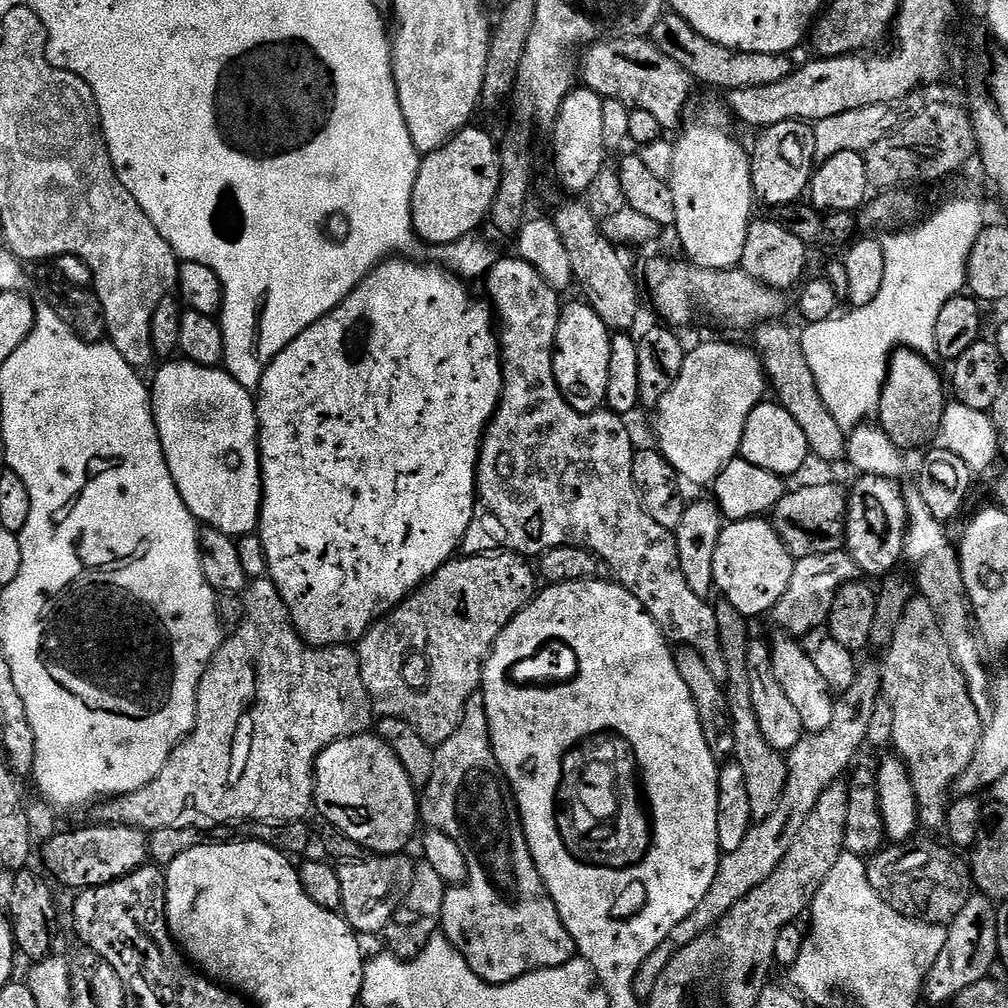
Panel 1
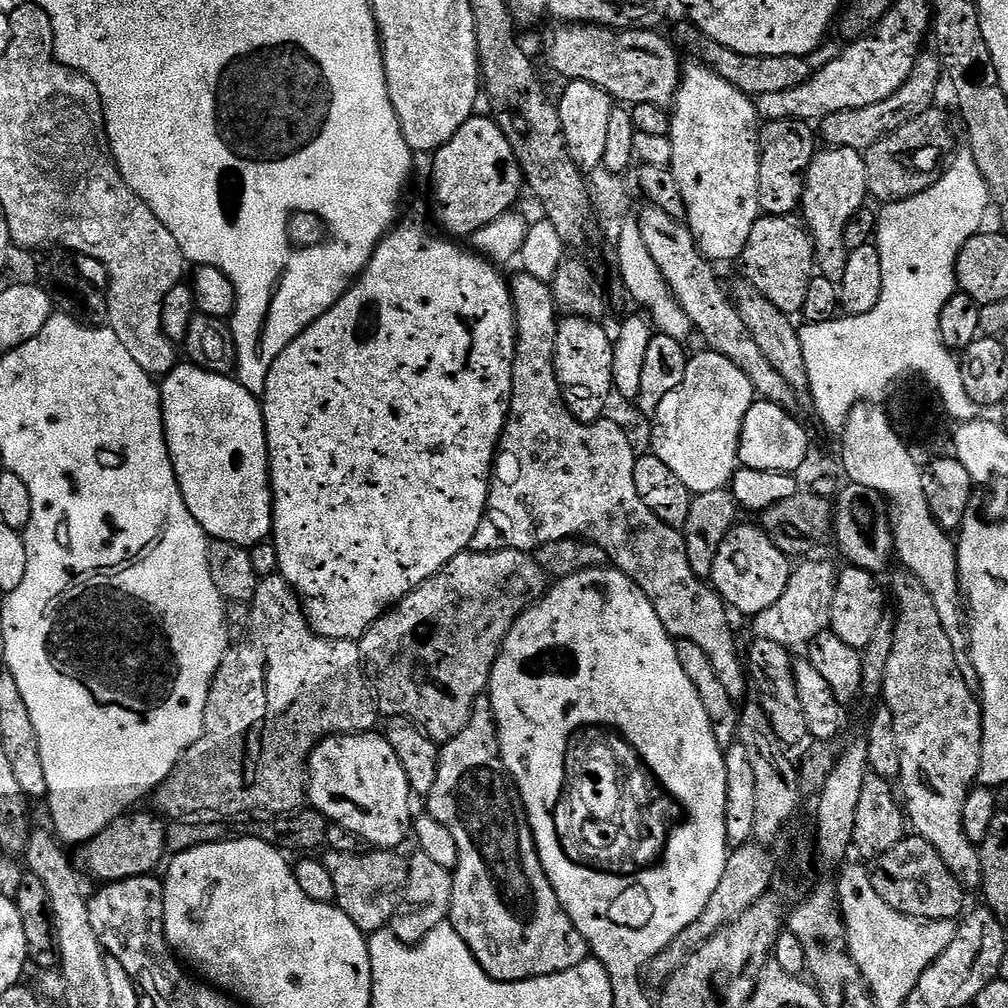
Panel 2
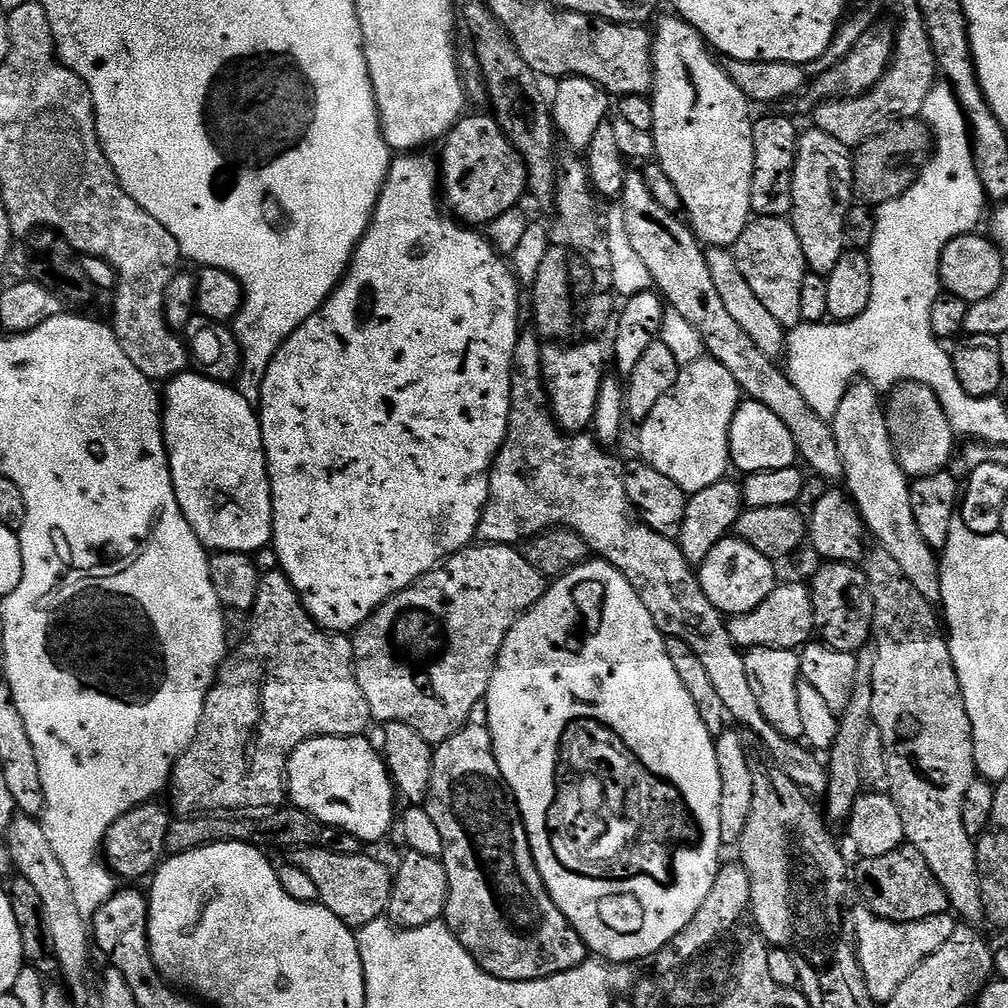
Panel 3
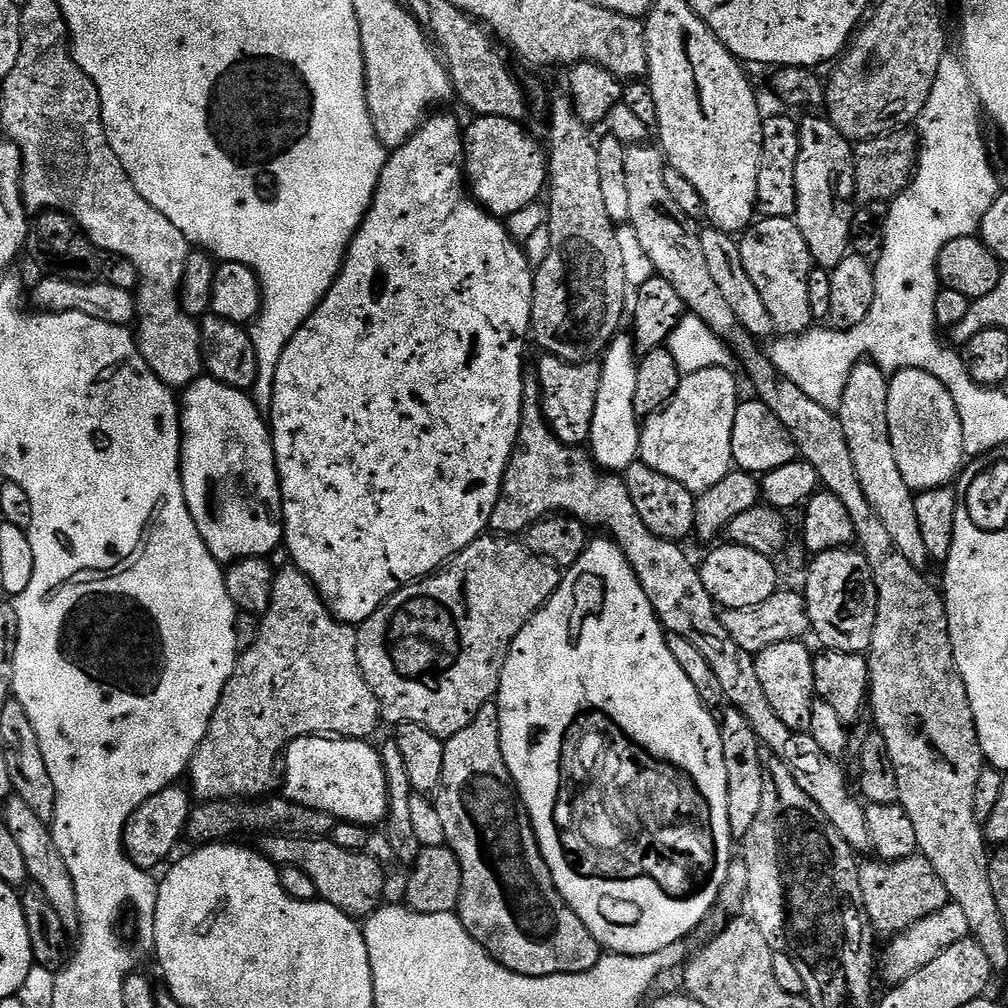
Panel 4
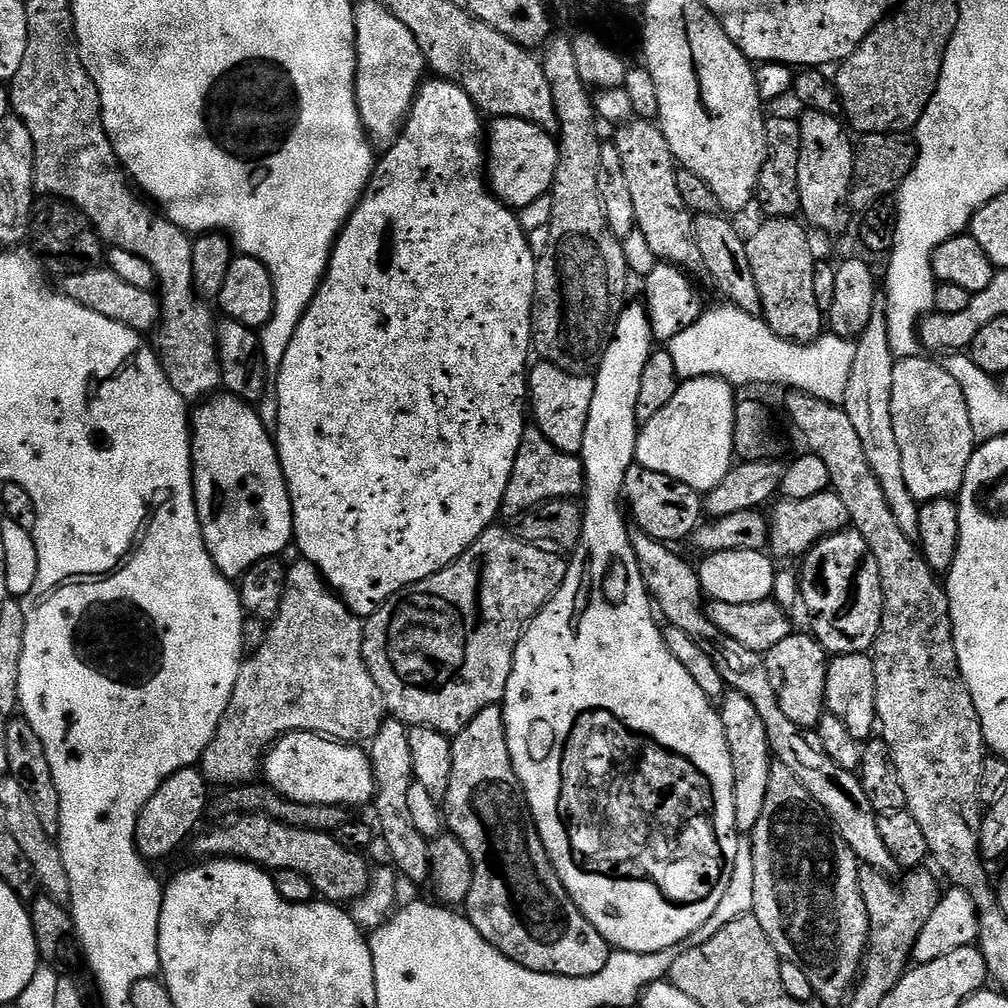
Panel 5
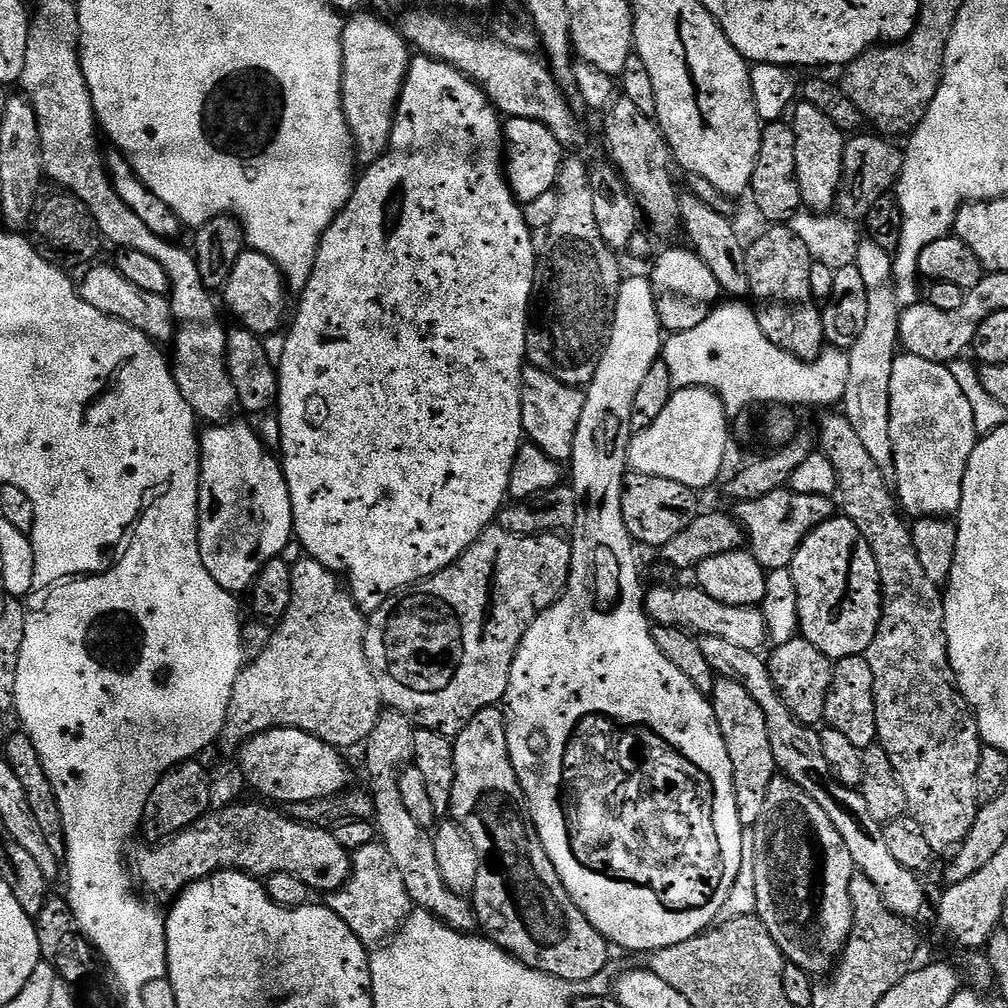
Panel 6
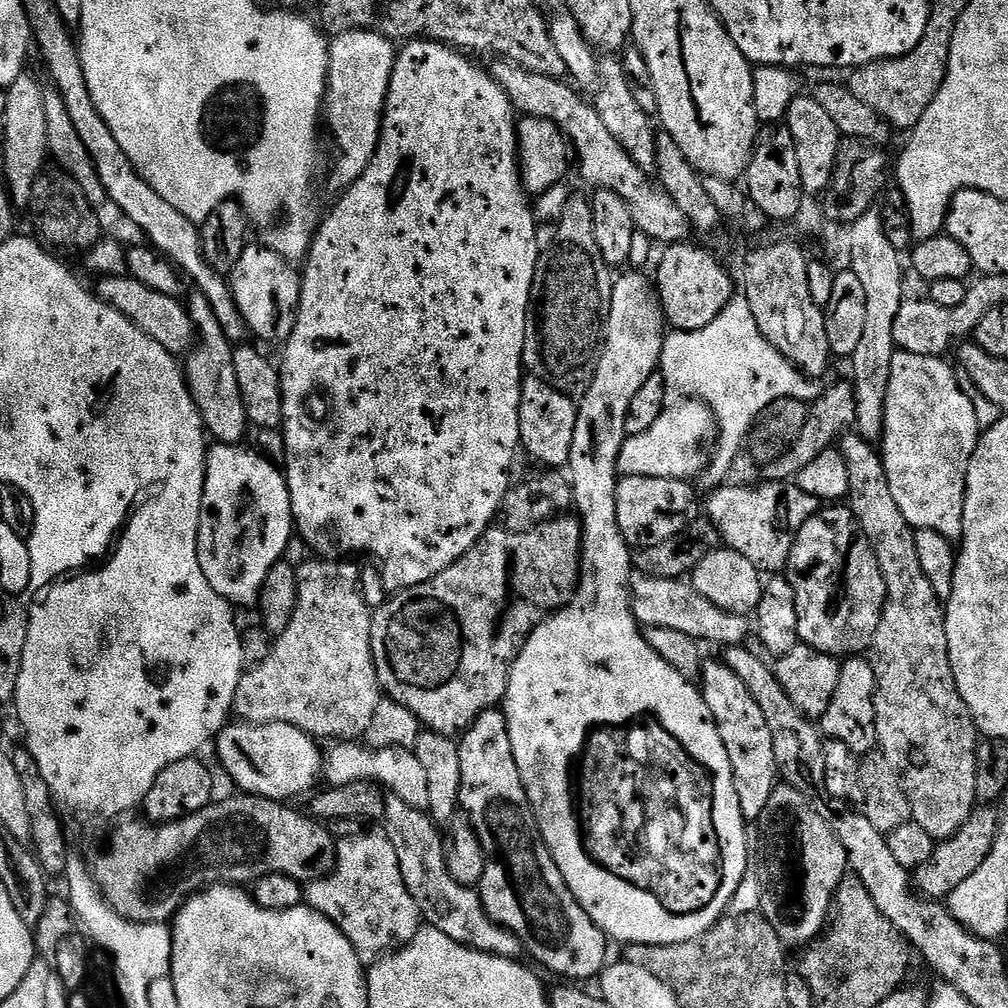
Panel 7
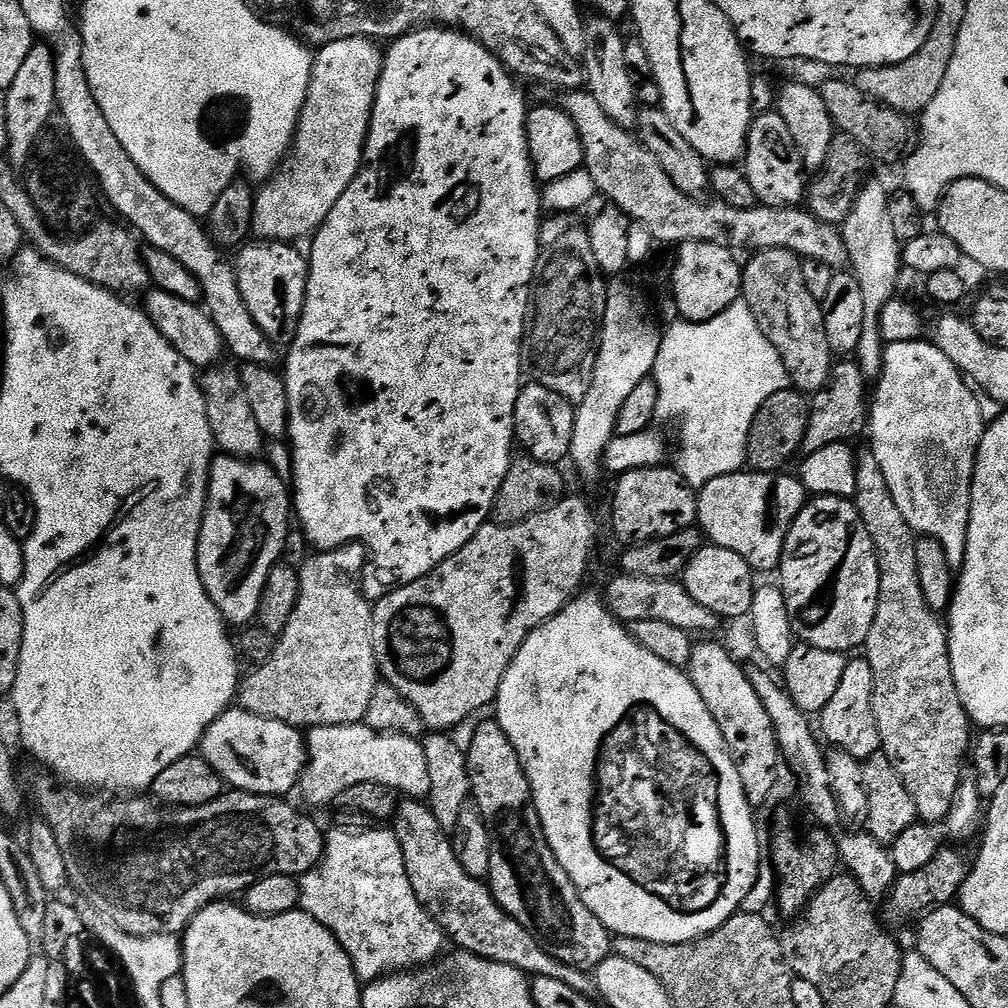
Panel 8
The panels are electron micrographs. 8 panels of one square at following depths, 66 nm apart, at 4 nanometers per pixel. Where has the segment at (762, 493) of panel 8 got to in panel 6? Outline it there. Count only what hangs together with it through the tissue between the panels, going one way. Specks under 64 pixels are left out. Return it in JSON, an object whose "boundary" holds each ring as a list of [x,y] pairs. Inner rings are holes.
{"boundary":[[[785,486],[757,500],[741,500],[735,505],[735,519],[744,529],[747,547],[757,562],[768,572],[791,569],[792,559],[806,539],[822,522],[831,520],[834,504],[827,496],[798,494]]]}

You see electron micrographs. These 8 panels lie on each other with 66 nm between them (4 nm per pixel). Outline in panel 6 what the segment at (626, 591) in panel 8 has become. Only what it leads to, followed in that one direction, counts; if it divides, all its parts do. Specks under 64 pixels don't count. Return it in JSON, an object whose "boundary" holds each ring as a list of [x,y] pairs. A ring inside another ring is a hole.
{"boundary":[[[699,586],[692,588],[651,588],[647,589],[644,597],[644,611],[649,621],[660,626],[683,628],[693,633],[713,635],[722,638],[731,645],[742,646],[745,650],[759,653],[766,644],[768,628],[764,624],[764,616],[759,607],[726,606],[718,602],[718,598],[710,598]]]}

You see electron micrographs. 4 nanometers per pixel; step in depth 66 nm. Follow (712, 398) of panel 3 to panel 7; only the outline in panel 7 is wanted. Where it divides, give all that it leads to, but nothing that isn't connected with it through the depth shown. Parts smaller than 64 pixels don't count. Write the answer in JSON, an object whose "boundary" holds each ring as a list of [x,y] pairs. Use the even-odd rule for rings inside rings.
{"boundary":[[[684,398],[679,402],[681,404],[673,403],[665,407],[658,422],[654,422],[654,426],[646,430],[646,434],[634,434],[625,439],[616,463],[616,470],[620,476],[678,478],[691,481],[703,473],[706,467],[704,447],[707,444],[709,447],[710,441],[718,432],[716,417],[712,415],[712,409],[701,400]]]}

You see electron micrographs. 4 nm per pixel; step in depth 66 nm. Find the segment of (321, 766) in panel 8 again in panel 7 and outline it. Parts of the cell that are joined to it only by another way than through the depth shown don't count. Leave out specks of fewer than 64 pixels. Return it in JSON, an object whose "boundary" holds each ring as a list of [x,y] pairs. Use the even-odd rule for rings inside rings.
{"boundary":[[[340,742],[335,746],[327,749],[326,759],[322,764],[322,776],[327,783],[333,788],[338,786],[346,786],[355,780],[375,780],[377,784],[383,786],[385,789],[390,790],[391,795],[402,798],[402,802],[406,802],[412,808],[428,809],[430,806],[430,786],[427,785],[426,770],[422,768],[422,762],[416,757],[415,751],[409,750],[404,746],[393,746],[390,748],[381,748],[379,750],[371,747],[364,746],[360,752],[361,745],[356,742]]]}

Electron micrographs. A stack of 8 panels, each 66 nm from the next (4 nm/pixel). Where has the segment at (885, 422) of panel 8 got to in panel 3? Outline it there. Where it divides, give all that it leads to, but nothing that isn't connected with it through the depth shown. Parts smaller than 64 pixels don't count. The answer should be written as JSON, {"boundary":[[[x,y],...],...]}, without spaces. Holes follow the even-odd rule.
{"boundary":[[[905,382],[891,389],[889,396],[892,397],[887,397],[886,400],[888,429],[897,459],[906,475],[909,478],[919,478],[945,471],[952,460],[958,433],[952,427],[952,419],[937,398],[936,391],[926,384]]]}

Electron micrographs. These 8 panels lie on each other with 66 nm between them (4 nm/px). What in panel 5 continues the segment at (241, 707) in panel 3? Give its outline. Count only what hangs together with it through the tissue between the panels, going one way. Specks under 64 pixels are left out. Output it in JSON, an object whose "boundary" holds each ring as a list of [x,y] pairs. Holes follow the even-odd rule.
{"boundary":[[[303,558],[296,564],[287,565],[284,597],[267,628],[268,633],[257,646],[256,653],[241,663],[238,682],[234,682],[234,690],[224,707],[220,724],[211,742],[204,747],[202,771],[209,785],[239,786],[249,783],[255,777],[252,775],[261,771],[266,750],[290,732],[313,732],[315,736],[355,745],[375,736],[380,729],[382,701],[376,683],[364,665],[361,621],[348,612],[343,601],[330,591],[315,565]]]}

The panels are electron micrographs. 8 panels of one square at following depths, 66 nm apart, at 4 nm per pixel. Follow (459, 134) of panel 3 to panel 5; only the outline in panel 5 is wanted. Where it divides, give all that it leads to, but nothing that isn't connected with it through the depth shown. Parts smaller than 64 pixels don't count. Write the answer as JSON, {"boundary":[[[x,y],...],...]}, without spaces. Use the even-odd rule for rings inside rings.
{"boundary":[[[502,116],[489,124],[492,125],[486,128],[486,180],[492,195],[513,210],[530,206],[539,196],[548,196],[556,169],[557,141],[537,124],[525,120]]]}

